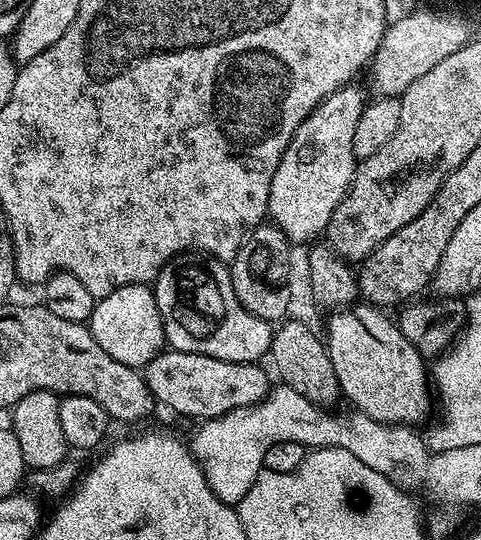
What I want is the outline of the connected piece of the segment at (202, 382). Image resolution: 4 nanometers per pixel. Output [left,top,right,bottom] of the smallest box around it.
[143,350,270,422]

